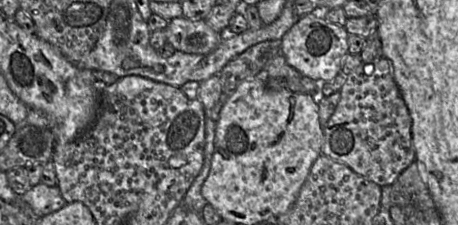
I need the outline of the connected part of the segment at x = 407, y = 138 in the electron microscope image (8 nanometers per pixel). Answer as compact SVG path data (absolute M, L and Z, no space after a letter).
M381 57L373 62L360 63L349 75L340 89L340 101L323 128L322 154L340 162L355 173L381 186L391 185L415 160L411 137L411 117L393 77L389 60Z

